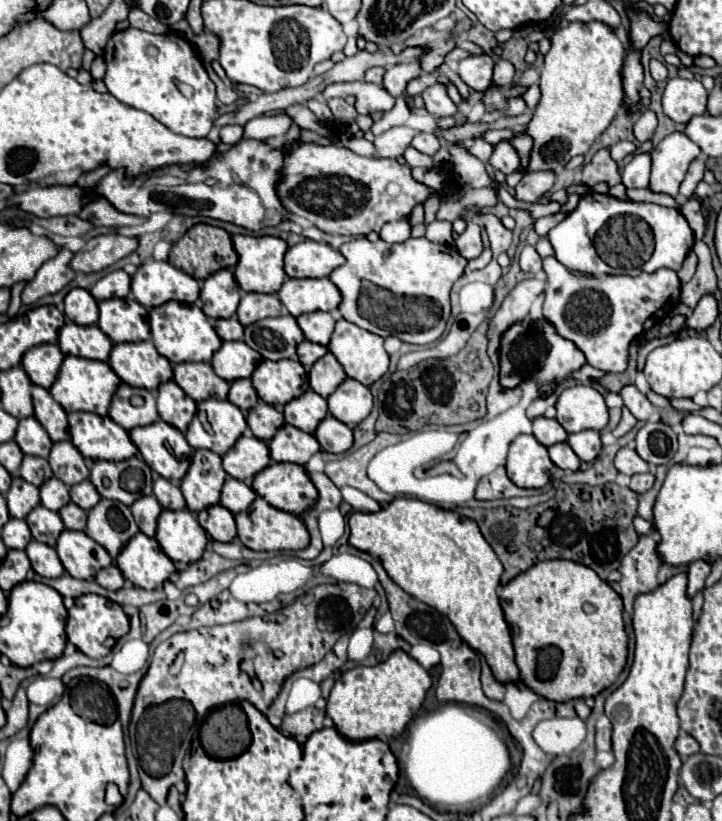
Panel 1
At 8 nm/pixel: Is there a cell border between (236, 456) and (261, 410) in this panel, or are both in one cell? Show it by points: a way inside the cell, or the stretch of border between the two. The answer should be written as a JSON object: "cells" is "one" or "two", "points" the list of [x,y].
{"cells":"two","points":[[249,433],[251,435],[254,435],[256,438],[259,438],[260,440],[267,442],[268,444]]}

